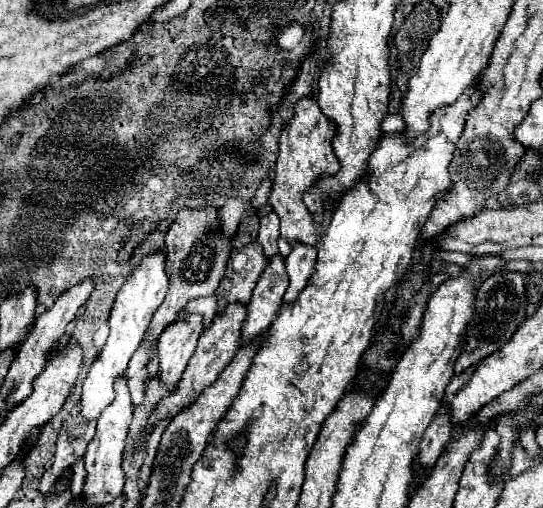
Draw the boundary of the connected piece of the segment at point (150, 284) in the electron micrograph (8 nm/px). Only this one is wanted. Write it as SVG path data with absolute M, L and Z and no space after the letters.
M156 252L152 256L146 256L140 266L128 276L126 284L120 288L120 292L116 294L116 300L114 300L114 306L112 306L112 312L110 312L110 320L108 320L108 326L110 326L110 334L108 334L108 340L98 356L98 360L92 364L84 384L82 384L82 398L80 398L80 414L90 422L96 422L98 416L102 414L102 410L114 402L114 380L118 376L122 376L126 372L126 366L132 358L132 354L138 350L148 326L150 326L150 320L154 316L154 312L158 310L158 306L162 304L164 296L166 296L166 290L170 286L170 276L166 274L166 268L164 268L164 252Z

